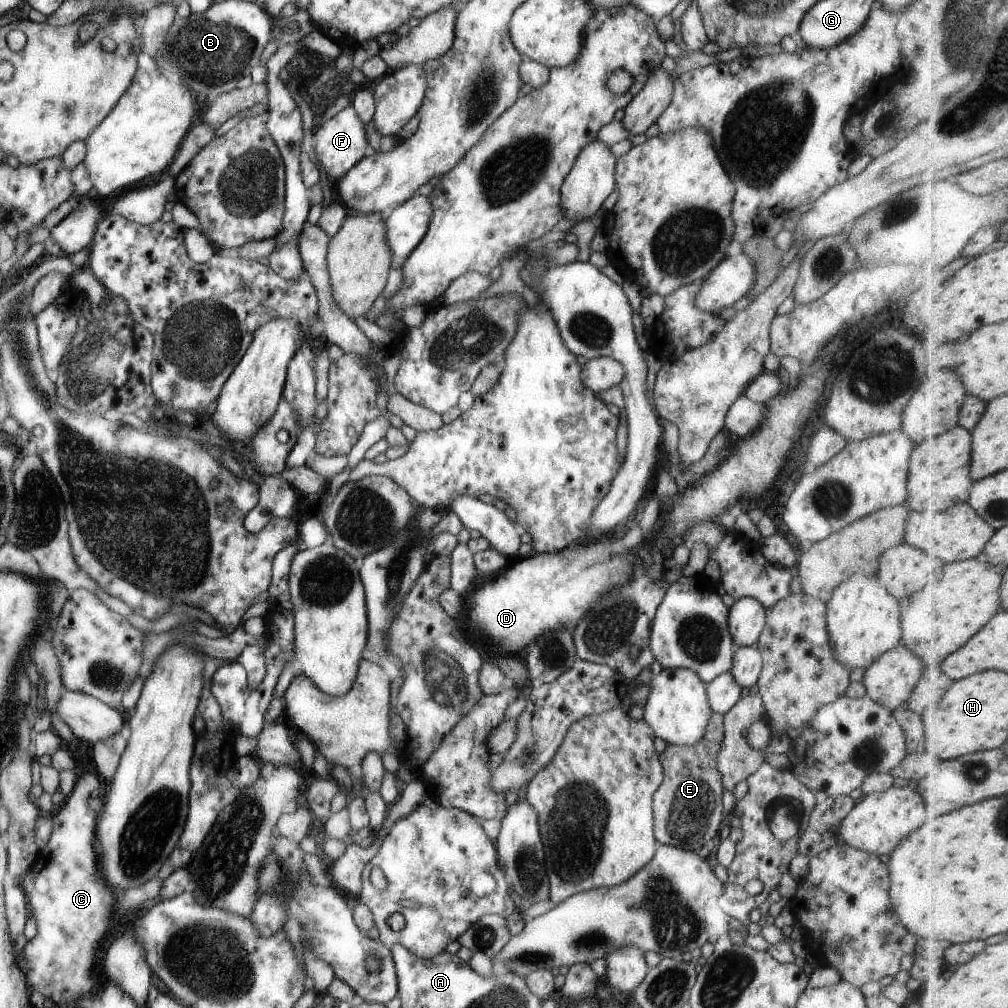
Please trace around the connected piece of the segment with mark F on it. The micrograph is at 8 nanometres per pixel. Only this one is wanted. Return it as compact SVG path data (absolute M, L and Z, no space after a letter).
M350 104L314 129L314 152L331 183L340 180L369 151L366 125Z

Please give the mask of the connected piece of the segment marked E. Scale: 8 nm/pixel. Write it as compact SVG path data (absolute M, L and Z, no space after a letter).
M713 712L706 732L694 746L667 745L659 754L664 778L653 794L653 831L660 845L698 852L708 840L719 835L726 821L722 806L723 776L717 769L724 737L723 715Z

